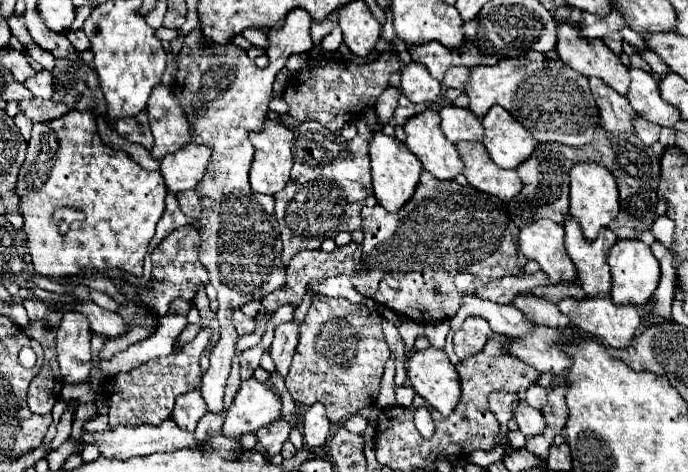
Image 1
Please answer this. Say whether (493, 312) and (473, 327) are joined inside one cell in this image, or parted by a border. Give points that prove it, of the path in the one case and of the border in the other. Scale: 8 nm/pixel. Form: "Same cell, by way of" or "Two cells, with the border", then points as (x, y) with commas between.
Two cells, with the border (455, 331), (458, 331), (463, 326), (463, 323), (469, 317), (482, 317), (484, 320), (488, 321), (490, 328), (494, 332)

